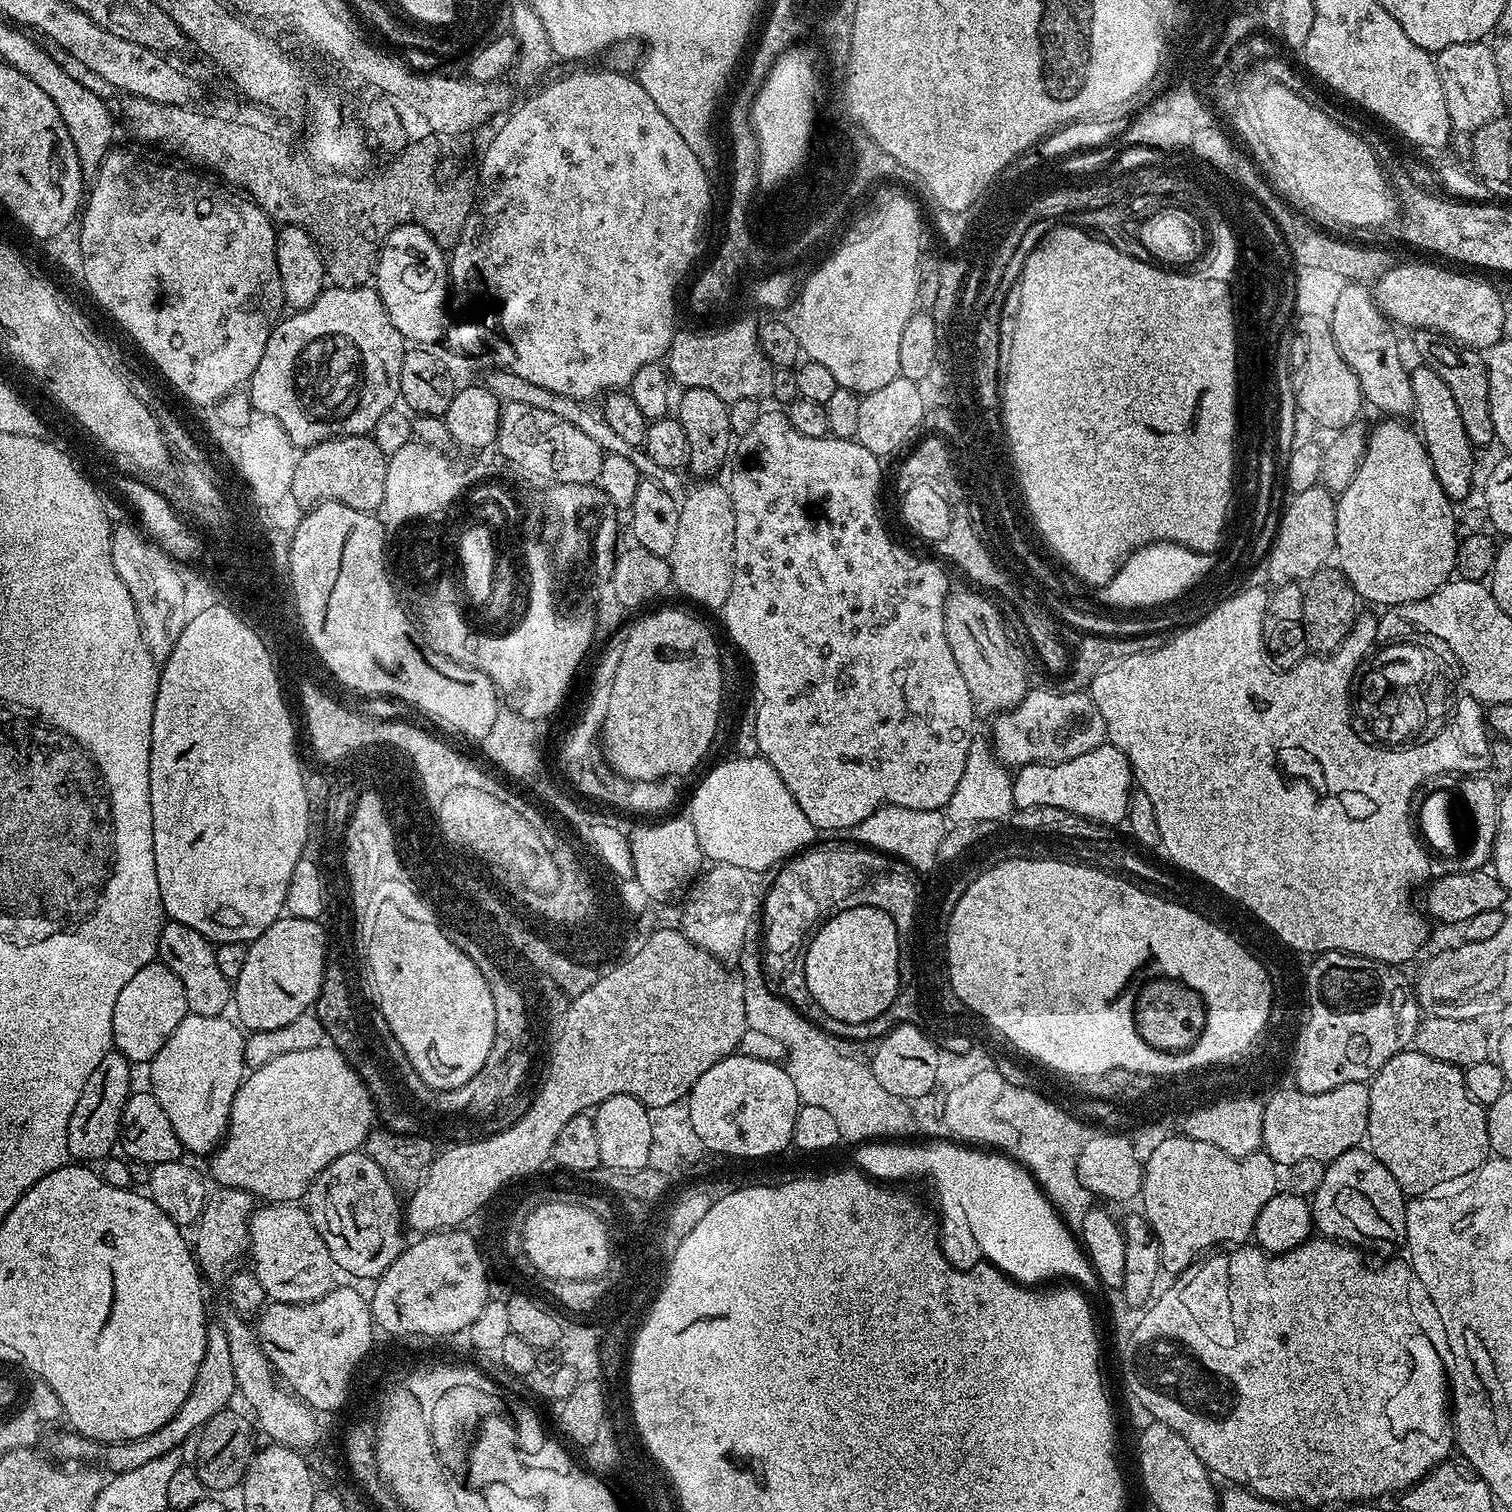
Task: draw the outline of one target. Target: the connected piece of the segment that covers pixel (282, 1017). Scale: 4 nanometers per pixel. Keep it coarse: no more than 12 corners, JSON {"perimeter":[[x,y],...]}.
{"perimeter":[[287,914],[248,944],[234,1012],[290,1026],[319,996],[317,923]]}

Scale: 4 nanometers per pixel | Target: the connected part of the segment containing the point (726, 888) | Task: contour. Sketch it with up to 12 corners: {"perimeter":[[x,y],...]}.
{"perimeter":[[711,865],[688,891],[680,929],[735,961],[758,908],[753,877]]}

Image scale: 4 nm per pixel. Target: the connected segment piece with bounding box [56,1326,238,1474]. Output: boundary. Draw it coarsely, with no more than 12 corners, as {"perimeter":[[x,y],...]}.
{"perimeter":[[208,1329],[206,1354],[178,1414],[149,1436],[118,1444],[71,1434],[68,1462],[112,1474],[189,1443],[237,1392],[226,1334]]}

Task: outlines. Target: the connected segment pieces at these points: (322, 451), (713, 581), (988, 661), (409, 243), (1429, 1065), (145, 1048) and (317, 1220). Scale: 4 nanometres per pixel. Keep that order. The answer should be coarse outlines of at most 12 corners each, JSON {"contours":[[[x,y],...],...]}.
{"contours":[[[371,435],[297,455],[291,495],[376,514],[388,457]],[[725,485],[679,501],[674,588],[720,610],[736,573]],[[955,591],[944,621],[977,713],[1017,707],[1032,684],[1025,628]],[[422,226],[384,240],[374,287],[416,346],[450,323],[450,264]],[[1394,1054],[1367,1147],[1409,1197],[1490,1159],[1488,1113],[1450,1062]],[[159,962],[122,986],[112,1043],[147,1065],[189,1015]],[[360,1150],[308,1185],[332,1263],[372,1282],[406,1247],[402,1204]]]}

